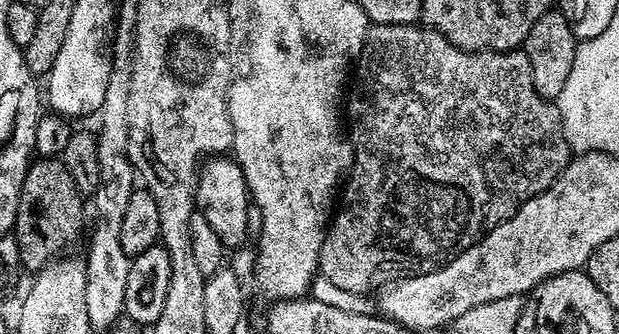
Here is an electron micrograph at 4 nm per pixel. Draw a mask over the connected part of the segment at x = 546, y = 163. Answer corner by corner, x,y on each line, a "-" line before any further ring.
421,24
370,25
361,45
361,52
355,59
351,85
347,90
347,137
353,146
353,164
343,186
345,207
341,211
338,209
328,223
319,252
317,269
320,277
331,280
331,284
335,284
338,288
363,295
368,295
369,290
376,291
378,288
384,288
399,278
426,274
438,270
440,266
446,266
451,259
457,258
486,232
503,224
511,216
515,216
518,208
527,200
546,190
561,174
561,169
571,161
567,136
563,136
561,113
557,111
556,105
550,99
539,96
539,92
535,92
535,84
531,80
531,64
527,60
524,49
460,50
439,32

